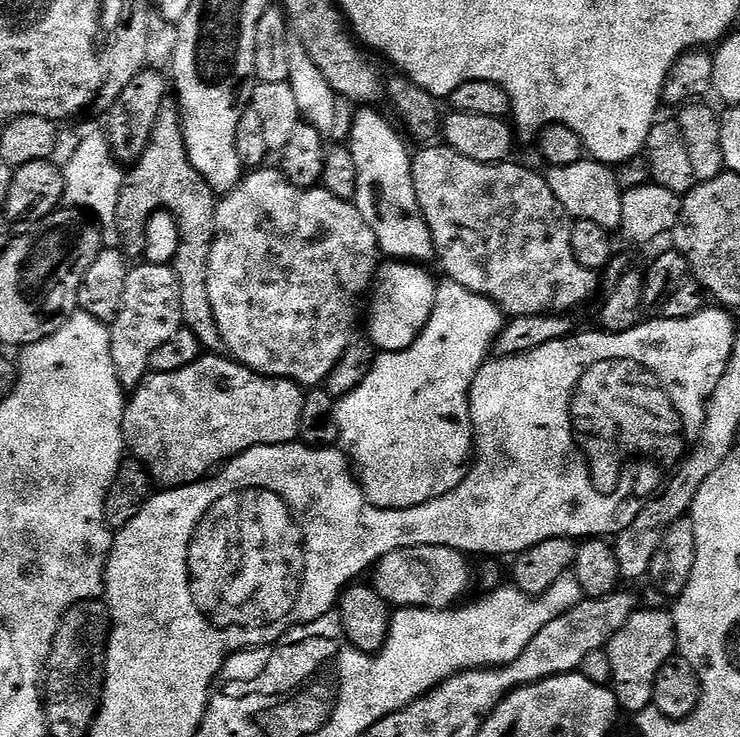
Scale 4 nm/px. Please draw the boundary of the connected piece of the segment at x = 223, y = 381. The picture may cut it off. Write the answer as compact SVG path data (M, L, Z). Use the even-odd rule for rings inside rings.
M204 354L200 359L194 361L190 366L182 370L173 372L152 372L144 377L141 382L127 397L124 405L124 421L122 430L124 431L124 442L127 451L135 459L144 463L144 469L151 474L153 481L161 489L181 488L187 484L197 484L199 480L205 479L209 474L215 473L217 469L228 463L235 456L240 456L246 450L257 448L258 446L270 446L271 444L291 444L300 435L300 423L302 422L302 406L306 392L299 384L286 378L277 376L264 376L260 372L255 372L252 368L246 367L224 354Z

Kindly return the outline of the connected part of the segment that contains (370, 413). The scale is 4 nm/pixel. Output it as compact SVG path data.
M450 279L443 283L436 290L432 317L414 343L401 352L380 352L370 374L366 374L366 382L336 402L339 443L354 465L366 498L379 508L425 504L455 490L470 471L474 441L468 395L478 370L489 359L498 334L504 329L506 316L496 303L482 294L474 294Z

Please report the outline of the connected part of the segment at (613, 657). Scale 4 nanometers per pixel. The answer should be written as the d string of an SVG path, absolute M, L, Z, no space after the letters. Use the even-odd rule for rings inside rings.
M656 608L638 610L614 634L614 638L607 646L607 654L610 658L610 666L614 669L612 692L616 696L617 705L631 714L639 714L652 704L654 694L654 682L658 678L658 670L669 658L677 655L676 624L672 621L671 611L659 612Z

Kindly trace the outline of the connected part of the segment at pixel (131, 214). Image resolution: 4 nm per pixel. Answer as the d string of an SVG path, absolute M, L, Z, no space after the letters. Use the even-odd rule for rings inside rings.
M165 98L158 106L154 130L146 150L127 169L116 206L115 226L120 234L120 248L129 259L139 259L145 248L146 222L155 212L169 212L180 227L183 255L207 257L216 236L217 193L194 170L188 157L184 131L180 125L180 106L175 99ZM130 169L130 170L129 170Z

